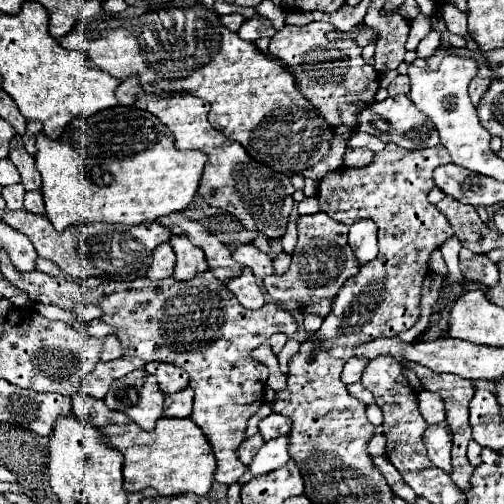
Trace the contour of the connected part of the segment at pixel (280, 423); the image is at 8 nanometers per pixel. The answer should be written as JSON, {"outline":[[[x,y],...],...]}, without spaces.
{"outline":[[[272,413],[272,415],[264,417],[264,419],[260,421],[258,427],[260,427],[262,437],[268,441],[268,439],[274,439],[274,437],[278,437],[278,435],[286,435],[286,433],[290,433],[290,425],[292,425],[290,419]]]}

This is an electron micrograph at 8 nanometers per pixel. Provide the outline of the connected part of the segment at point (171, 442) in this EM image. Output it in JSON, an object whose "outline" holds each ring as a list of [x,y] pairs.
{"outline":[[[74,393],[72,395],[74,413],[94,427],[102,427],[102,433],[108,435],[110,447],[116,447],[124,455],[124,489],[128,493],[142,491],[146,487],[154,487],[160,495],[182,495],[194,493],[206,497],[214,483],[216,459],[212,455],[212,447],[200,427],[186,419],[168,419],[162,417],[156,421],[154,431],[140,429],[126,415],[116,413],[104,405],[102,399],[90,399],[90,395]]]}

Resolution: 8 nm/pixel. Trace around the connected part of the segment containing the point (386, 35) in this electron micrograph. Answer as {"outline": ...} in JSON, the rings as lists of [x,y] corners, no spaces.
{"outline":[[[390,17],[388,21],[380,21],[378,31],[378,43],[376,43],[376,53],[374,53],[374,67],[382,75],[386,71],[398,69],[398,65],[404,61],[406,49],[406,37],[410,31],[408,19]]]}

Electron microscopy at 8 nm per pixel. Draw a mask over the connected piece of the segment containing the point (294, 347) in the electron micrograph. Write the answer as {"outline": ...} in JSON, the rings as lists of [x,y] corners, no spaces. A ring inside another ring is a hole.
{"outline":[[[288,339],[288,343],[284,345],[284,349],[278,353],[278,363],[280,363],[280,369],[284,373],[288,373],[288,361],[298,353],[298,349],[300,349],[300,343],[294,341],[294,339]]]}

